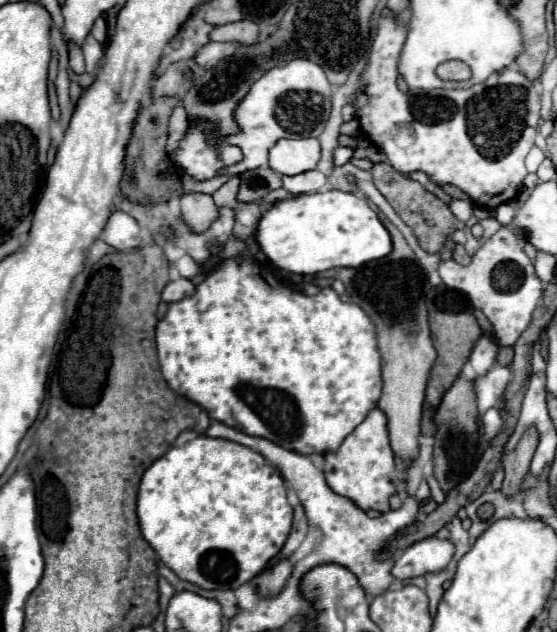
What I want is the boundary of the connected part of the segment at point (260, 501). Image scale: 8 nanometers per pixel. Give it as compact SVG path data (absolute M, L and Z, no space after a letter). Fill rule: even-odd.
M200 435L192 441L188 441L184 447L172 447L164 457L154 461L152 467L144 473L144 477L140 481L140 491L138 491L138 521L140 521L140 531L142 531L144 539L158 553L160 561L166 567L170 567L182 581L190 581L202 589L238 589L240 585L248 583L252 577L262 573L266 569L266 565L270 563L270 559L276 557L280 553L280 549L284 547L290 527L292 527L292 507L288 505L288 499L286 499L282 475L266 461L266 457L262 457L260 453L256 453L250 447L244 447L240 443Z

